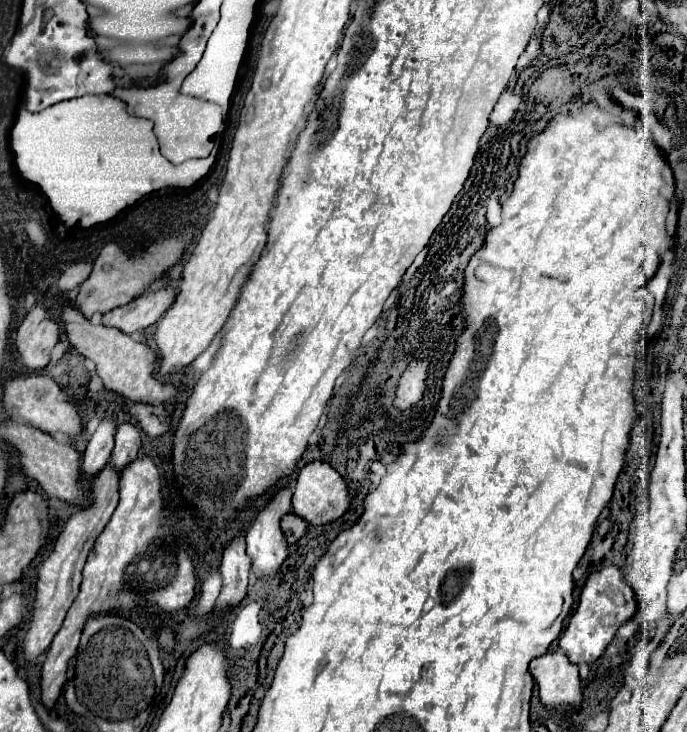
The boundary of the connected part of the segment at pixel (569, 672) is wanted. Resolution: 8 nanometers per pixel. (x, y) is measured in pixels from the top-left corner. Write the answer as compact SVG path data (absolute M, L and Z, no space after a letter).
M563 651L545 653L531 661L529 671L539 687L541 703L549 711L573 709L583 703L583 683L577 665L573 665Z

